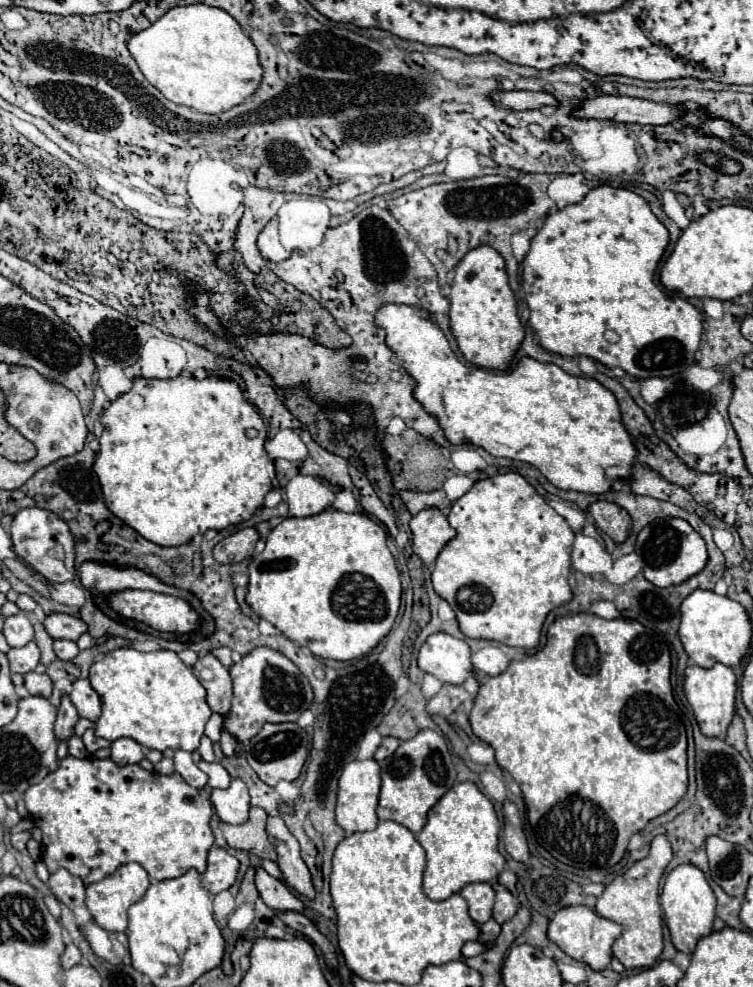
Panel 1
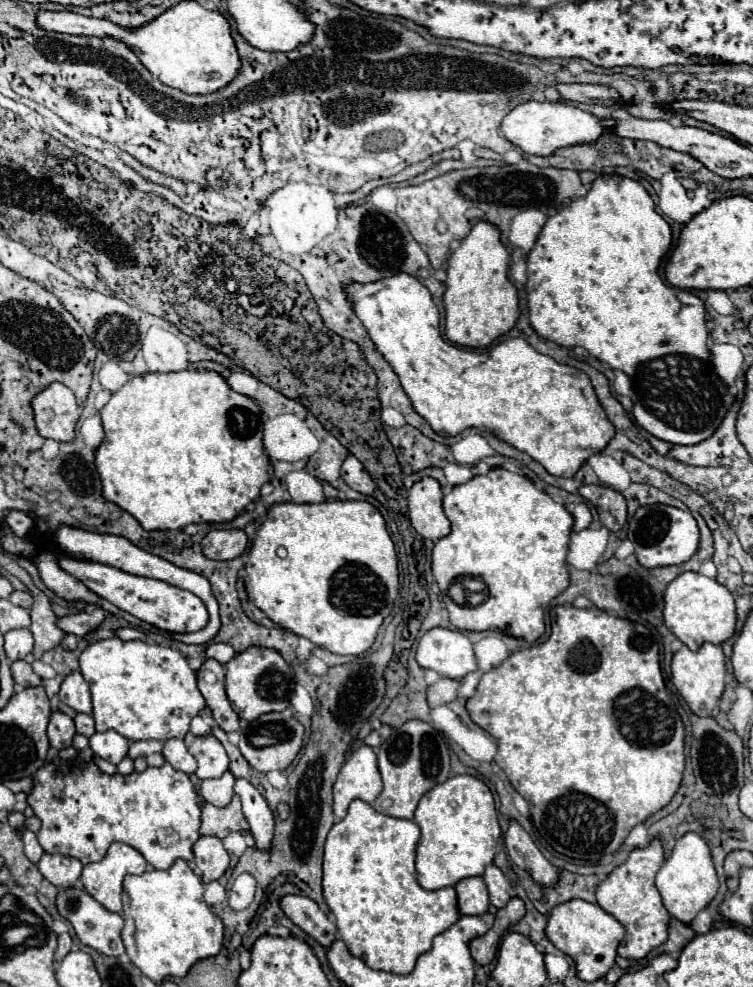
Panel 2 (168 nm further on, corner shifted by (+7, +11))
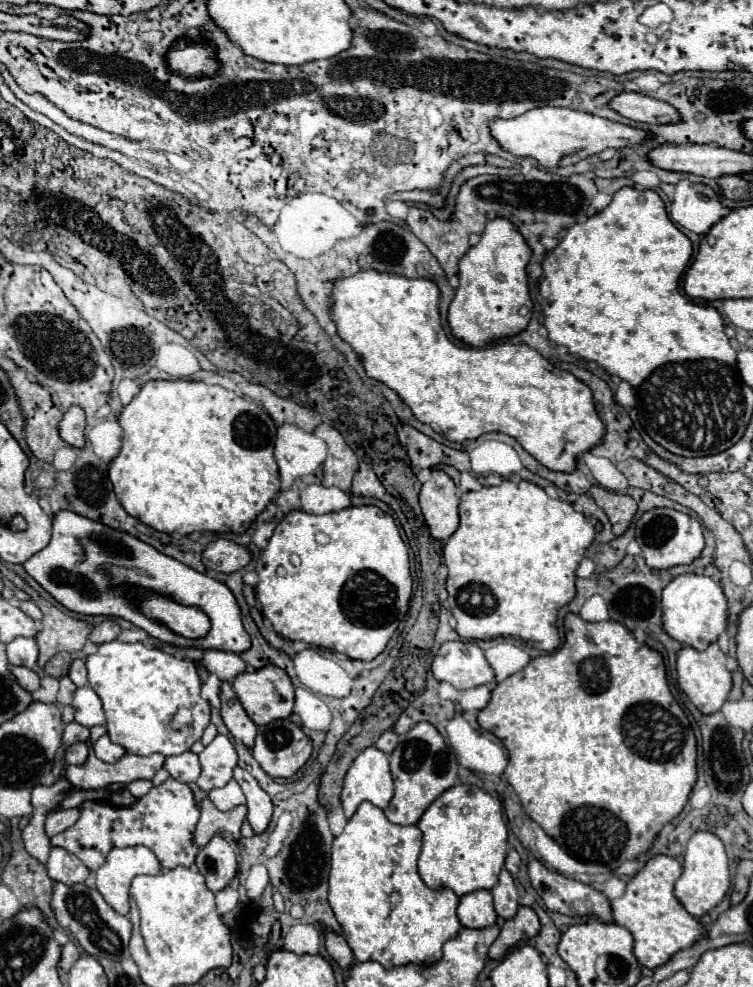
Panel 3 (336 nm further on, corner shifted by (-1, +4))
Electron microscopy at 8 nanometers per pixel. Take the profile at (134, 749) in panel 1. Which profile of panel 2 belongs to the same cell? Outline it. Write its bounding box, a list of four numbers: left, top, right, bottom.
[90,731,128,765]

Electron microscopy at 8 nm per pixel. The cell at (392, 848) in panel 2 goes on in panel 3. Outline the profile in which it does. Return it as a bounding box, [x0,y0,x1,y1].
[330,802,460,970]

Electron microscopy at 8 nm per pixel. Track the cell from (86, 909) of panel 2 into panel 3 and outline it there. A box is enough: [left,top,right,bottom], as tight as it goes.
[52,882,132,962]

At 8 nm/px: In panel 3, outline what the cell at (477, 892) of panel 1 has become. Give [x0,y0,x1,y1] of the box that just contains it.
[458,890,496,928]

